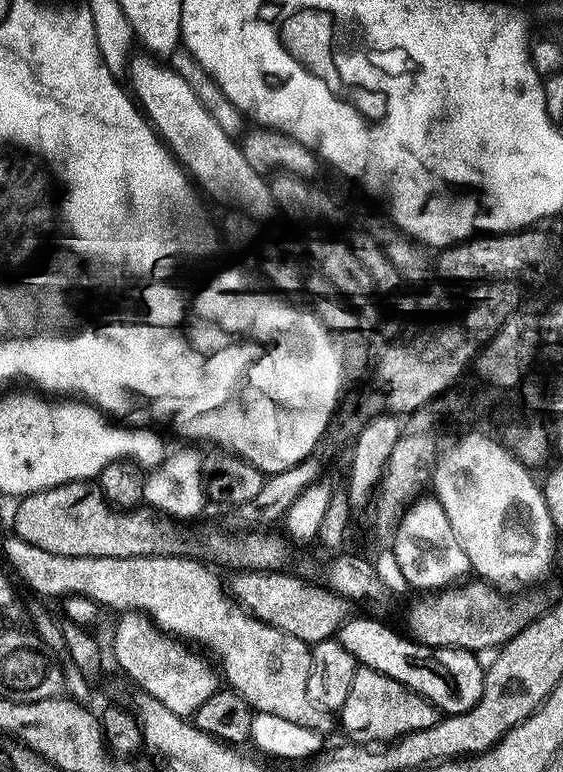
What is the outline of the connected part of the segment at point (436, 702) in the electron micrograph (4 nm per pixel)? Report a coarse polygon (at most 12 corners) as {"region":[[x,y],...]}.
{"region":[[376,620],[338,638],[357,665],[402,682],[445,717],[482,698],[474,652],[428,648]]}

